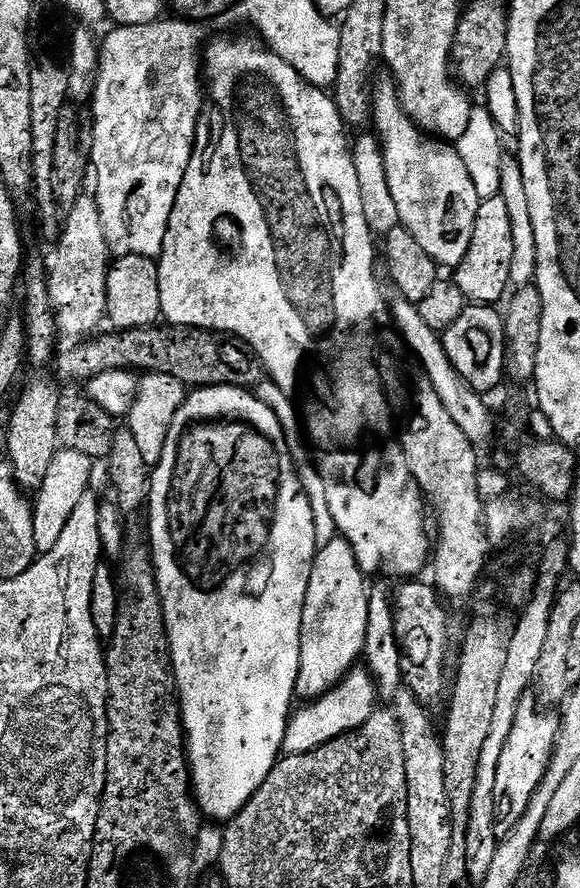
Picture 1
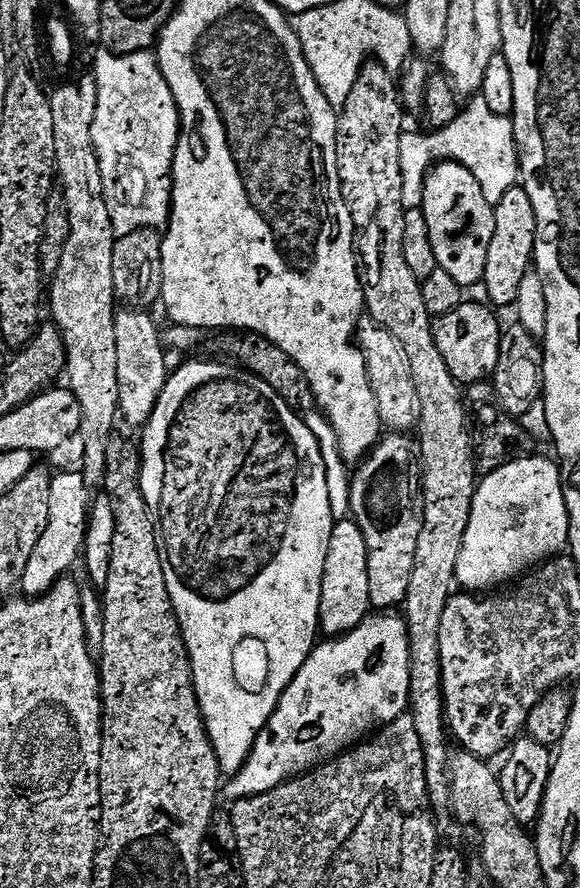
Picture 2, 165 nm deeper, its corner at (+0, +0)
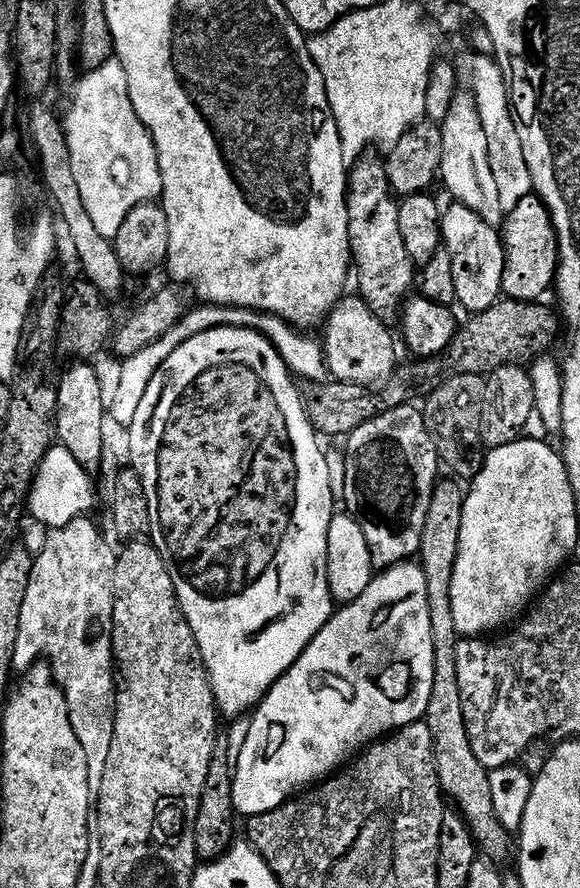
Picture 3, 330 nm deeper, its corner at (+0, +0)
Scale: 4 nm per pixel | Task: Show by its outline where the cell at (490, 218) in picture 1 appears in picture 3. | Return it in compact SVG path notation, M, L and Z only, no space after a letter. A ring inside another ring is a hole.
M533 194L522 198L514 210L506 214L502 225L504 241L504 273L502 292L510 300L536 302L544 291L556 283L556 267L560 265L560 245L556 242L556 228L552 224L552 213L539 196Z

